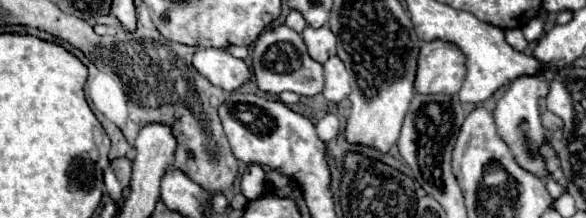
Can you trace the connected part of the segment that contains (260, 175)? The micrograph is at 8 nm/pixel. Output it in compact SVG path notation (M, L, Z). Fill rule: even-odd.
M256 163L248 165L246 171L242 173L240 177L240 189L242 189L242 195L252 201L256 197L262 195L262 185L264 185L264 169Z

